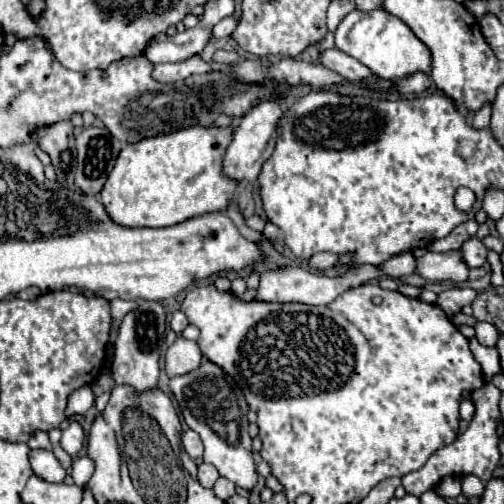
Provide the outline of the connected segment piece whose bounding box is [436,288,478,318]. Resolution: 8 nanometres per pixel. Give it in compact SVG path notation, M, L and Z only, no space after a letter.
M452 288L452 290L446 290L442 294L438 294L438 306L452 318L454 314L460 312L460 308L464 304L470 304L472 298L476 298L478 290L474 288Z

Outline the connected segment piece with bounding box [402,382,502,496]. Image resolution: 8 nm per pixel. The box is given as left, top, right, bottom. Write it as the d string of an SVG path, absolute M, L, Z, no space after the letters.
M486 382L482 388L472 392L472 402L474 402L474 418L468 426L468 430L458 436L450 446L444 446L440 450L436 450L428 462L416 470L410 472L406 476L402 476L402 486L406 488L408 494L420 496L426 490L432 490L444 476L466 476L466 474L474 474L478 476L482 482L488 482L492 478L492 472L496 468L496 464L500 462L500 450L498 450L498 424L500 424L500 390L492 384Z

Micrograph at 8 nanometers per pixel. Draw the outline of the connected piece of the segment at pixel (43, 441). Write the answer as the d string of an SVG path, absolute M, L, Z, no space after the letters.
M34 432L34 434L30 436L30 440L28 440L28 446L30 446L32 450L36 450L36 448L52 450L52 442L50 442L50 438L48 438L46 432Z

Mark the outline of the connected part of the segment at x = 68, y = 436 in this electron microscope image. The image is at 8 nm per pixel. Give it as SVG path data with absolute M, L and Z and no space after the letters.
M72 422L66 430L62 430L60 446L62 446L70 456L76 456L76 454L80 452L80 448L84 446L84 432L82 432L82 428L80 428L78 422Z

